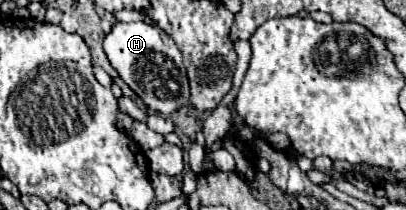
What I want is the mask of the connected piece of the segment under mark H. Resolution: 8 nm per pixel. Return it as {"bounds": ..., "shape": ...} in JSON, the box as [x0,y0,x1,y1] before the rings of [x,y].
{"bounds":[103,22,189,114],"shape":[[[117,22],[105,36],[103,50],[111,66],[151,110],[159,114],[171,114],[189,102],[189,82],[181,50],[159,26],[147,22]]]}

